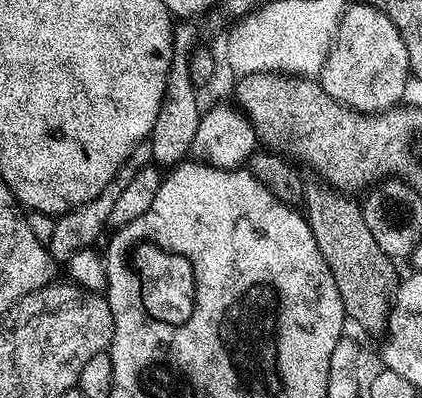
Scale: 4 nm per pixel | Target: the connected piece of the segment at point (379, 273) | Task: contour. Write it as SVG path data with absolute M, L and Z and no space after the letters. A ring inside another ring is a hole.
M305 181L302 210L318 244L318 252L322 252L334 276L334 284L338 284L338 296L342 296L345 315L364 330L379 331L387 321L388 308L398 285L397 263L378 248L366 225L361 203L332 183L317 181Z

